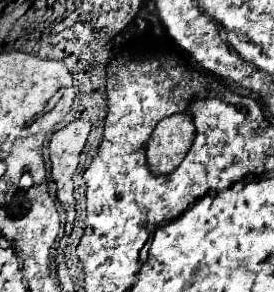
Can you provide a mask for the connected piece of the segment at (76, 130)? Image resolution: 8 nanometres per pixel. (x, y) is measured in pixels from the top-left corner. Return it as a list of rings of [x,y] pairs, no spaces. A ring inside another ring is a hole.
[[[74,120],[68,126],[54,132],[50,140],[50,162],[52,162],[52,180],[56,182],[56,196],[68,214],[66,230],[72,230],[74,218],[74,198],[72,198],[72,174],[78,168],[80,152],[86,144],[90,132],[90,122]]]

